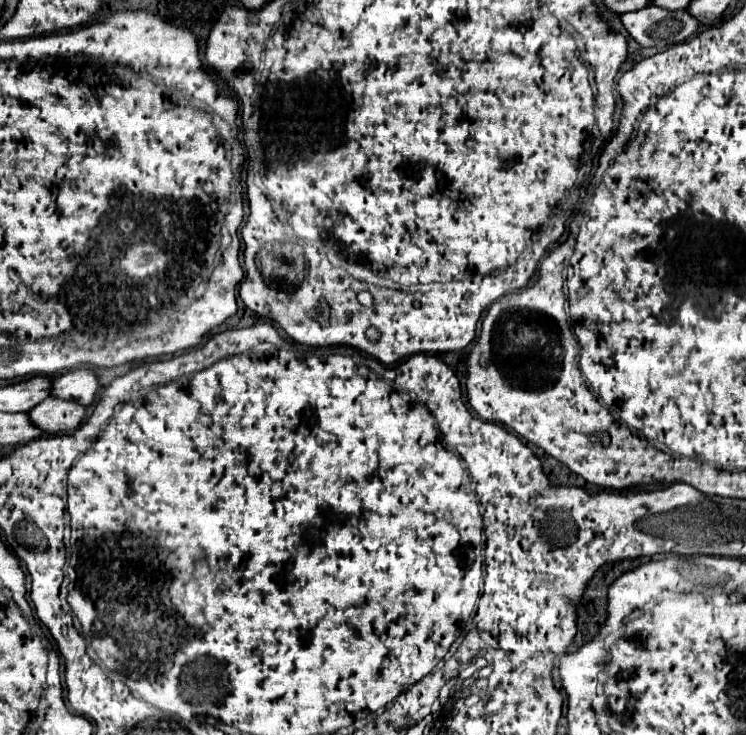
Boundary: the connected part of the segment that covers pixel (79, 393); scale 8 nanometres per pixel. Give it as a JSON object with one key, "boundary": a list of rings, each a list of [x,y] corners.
{"boundary":[[[78,368],[74,372],[66,372],[52,380],[50,396],[60,400],[74,400],[82,406],[92,404],[94,394],[98,390],[98,378],[92,370]]]}

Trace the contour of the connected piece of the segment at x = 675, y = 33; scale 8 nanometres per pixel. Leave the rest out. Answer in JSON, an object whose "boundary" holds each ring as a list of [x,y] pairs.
{"boundary":[[[642,8],[620,16],[626,32],[644,48],[670,48],[698,32],[698,20],[686,10],[666,12],[664,8]]]}

